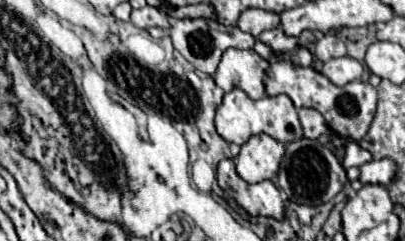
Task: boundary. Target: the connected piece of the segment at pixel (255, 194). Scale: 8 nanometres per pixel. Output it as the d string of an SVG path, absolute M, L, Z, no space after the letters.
M223 159L217 165L217 181L219 187L233 197L249 215L267 215L281 219L285 211L285 203L279 197L277 187L271 181L261 181L255 185L245 183L237 171L233 159Z

